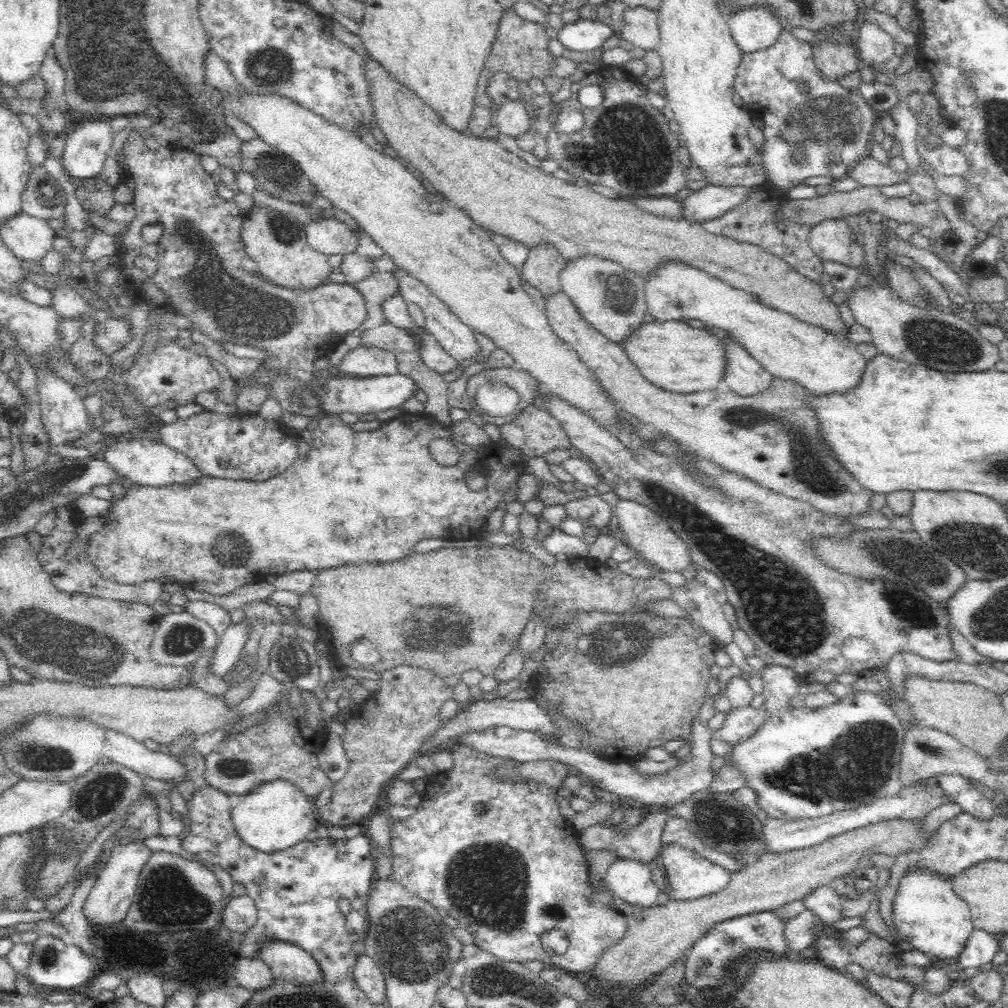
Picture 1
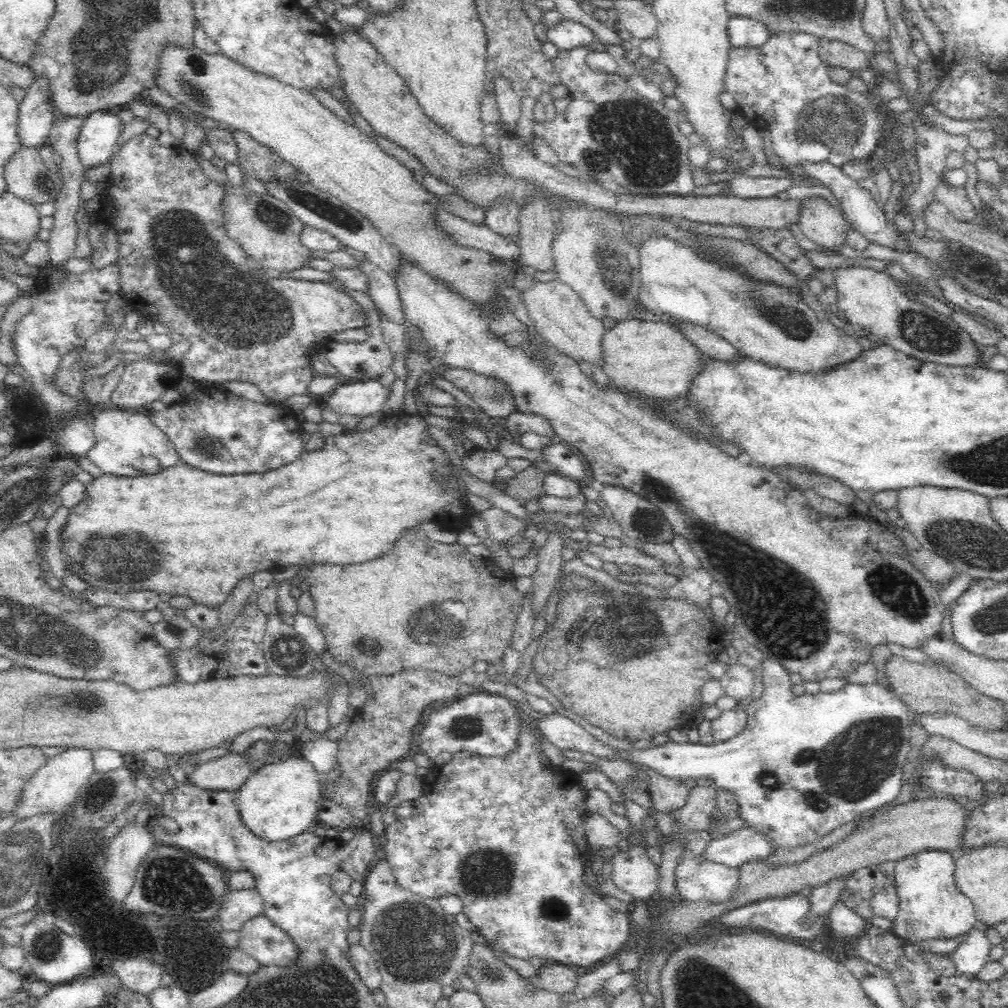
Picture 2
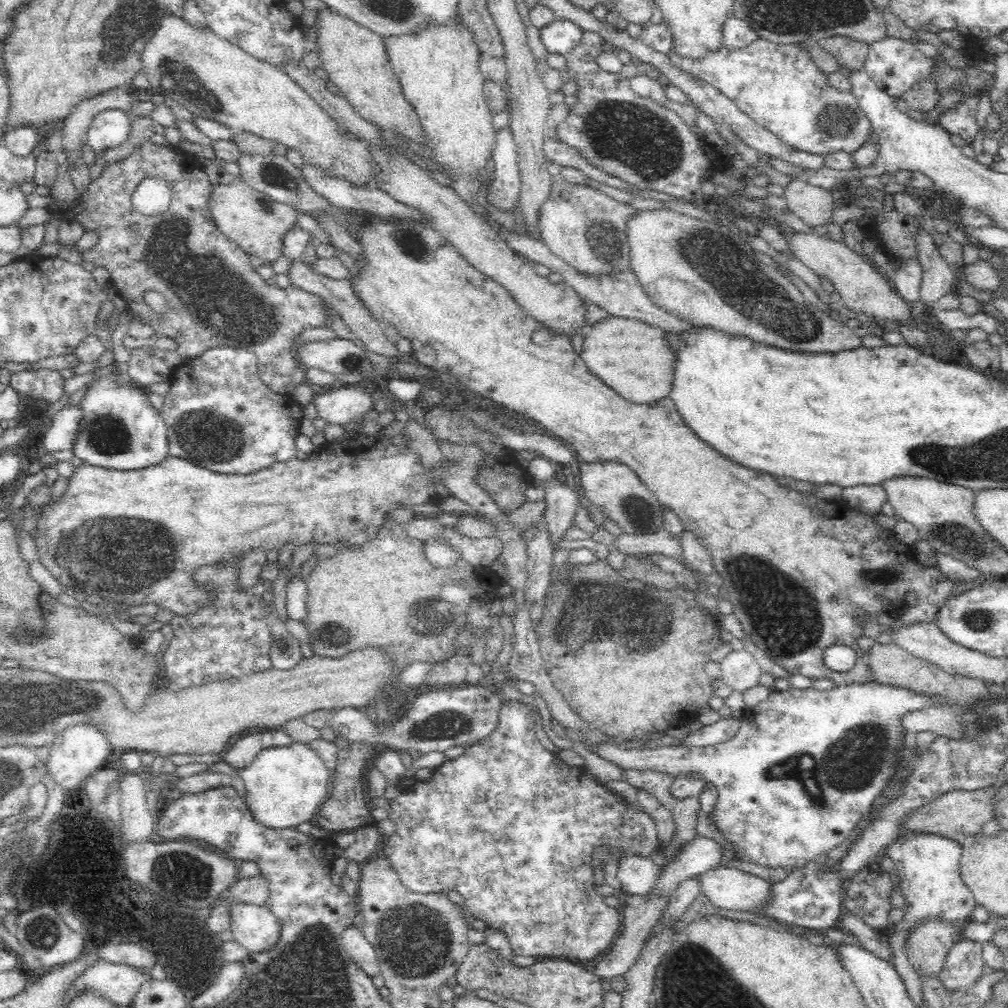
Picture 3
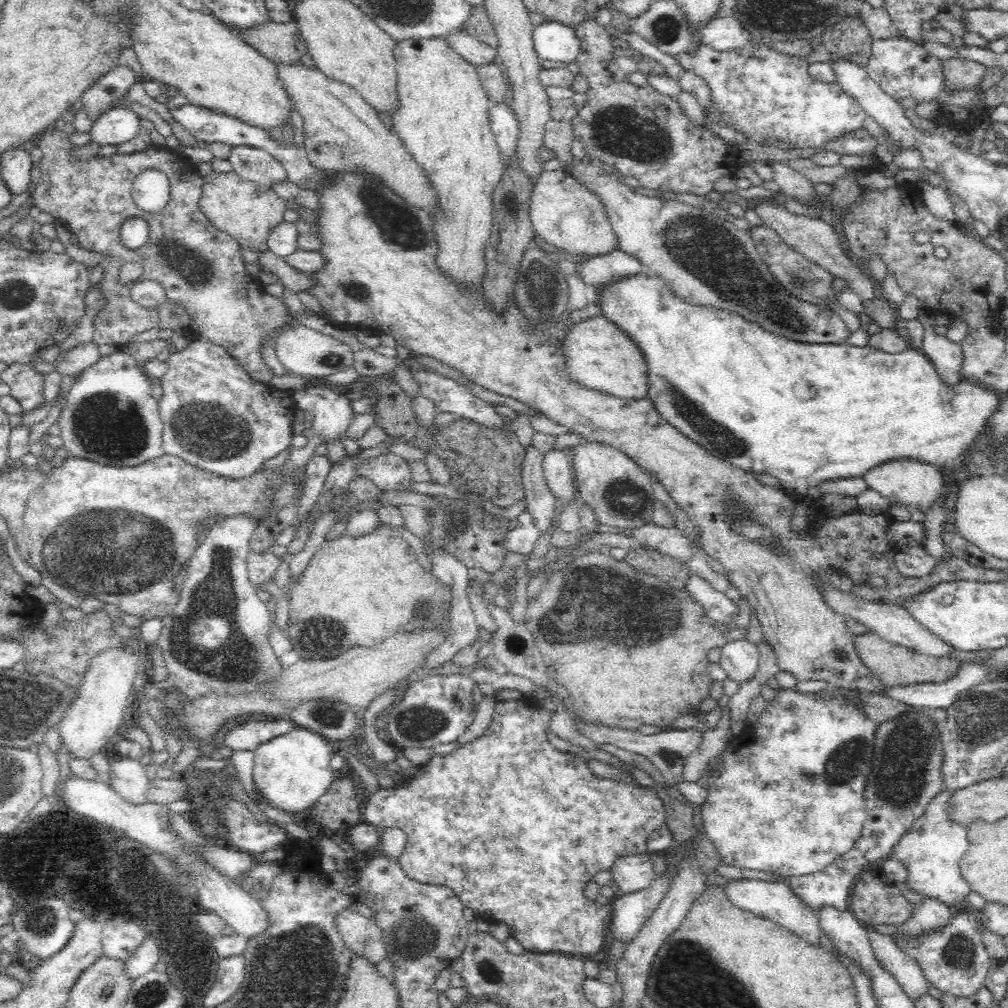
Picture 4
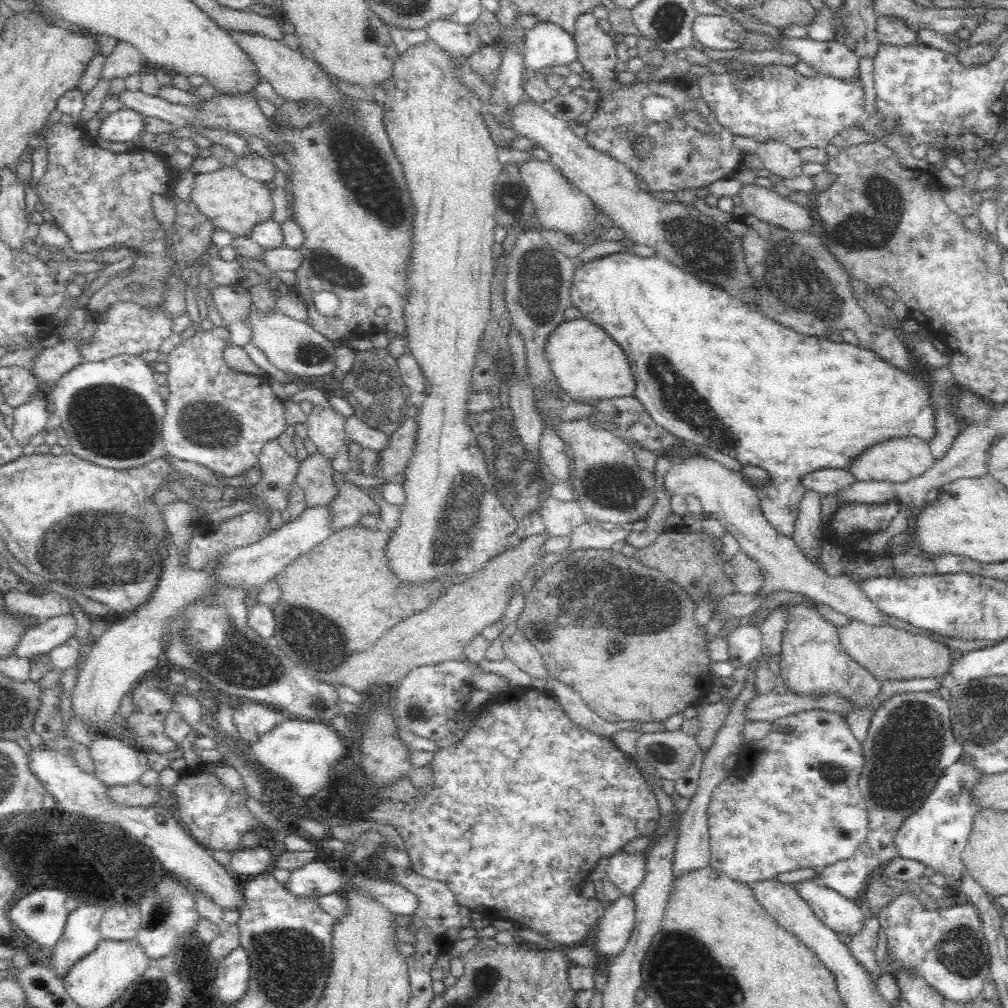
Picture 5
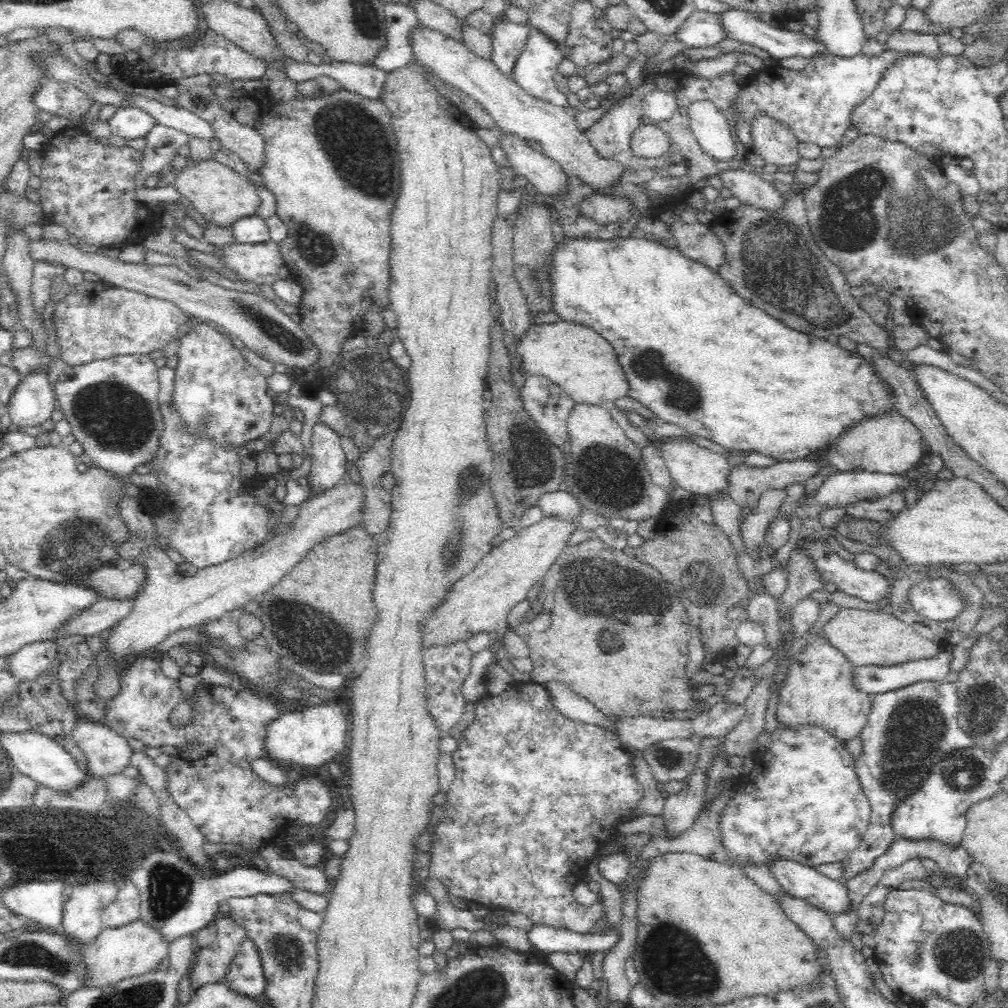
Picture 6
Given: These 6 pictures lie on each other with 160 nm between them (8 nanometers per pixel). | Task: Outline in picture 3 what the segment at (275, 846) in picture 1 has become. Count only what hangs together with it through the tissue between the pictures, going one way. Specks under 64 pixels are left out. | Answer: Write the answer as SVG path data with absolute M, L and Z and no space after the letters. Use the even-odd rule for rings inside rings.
M295 742L293 746L272 748L260 752L247 768L240 772L246 787L246 806L253 821L270 830L296 828L302 822L314 821L329 795L332 773L324 767L316 752L308 744Z

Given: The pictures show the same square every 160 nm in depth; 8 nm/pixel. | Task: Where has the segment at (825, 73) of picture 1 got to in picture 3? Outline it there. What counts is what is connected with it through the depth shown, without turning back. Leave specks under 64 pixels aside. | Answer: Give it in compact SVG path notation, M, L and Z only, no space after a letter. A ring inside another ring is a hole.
M832 36L816 42L822 50L832 54L840 67L849 68L850 71L862 70L865 66L869 44L855 40Z

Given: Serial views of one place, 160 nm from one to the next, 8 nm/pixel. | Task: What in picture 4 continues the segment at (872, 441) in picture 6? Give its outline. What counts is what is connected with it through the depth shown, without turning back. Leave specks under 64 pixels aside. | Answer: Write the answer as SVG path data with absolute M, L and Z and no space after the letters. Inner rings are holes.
M890 460L878 468L870 470L868 474L864 474L864 479L868 483L868 488L878 491L884 498L889 498L891 505L899 504L902 508L906 508L912 516L920 515L926 516L929 511L935 507L942 507L946 516L945 528L951 527L950 515L956 513L957 487L956 484L948 485L944 475L940 473L937 468L929 464L921 464L915 460Z

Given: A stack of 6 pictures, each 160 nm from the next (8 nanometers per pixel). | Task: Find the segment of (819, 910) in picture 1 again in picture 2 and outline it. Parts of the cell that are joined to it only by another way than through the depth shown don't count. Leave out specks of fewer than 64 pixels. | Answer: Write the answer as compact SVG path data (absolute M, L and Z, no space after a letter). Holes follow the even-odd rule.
M839 898L826 916L826 927L840 937L855 938L866 927L866 922L851 908L848 908Z

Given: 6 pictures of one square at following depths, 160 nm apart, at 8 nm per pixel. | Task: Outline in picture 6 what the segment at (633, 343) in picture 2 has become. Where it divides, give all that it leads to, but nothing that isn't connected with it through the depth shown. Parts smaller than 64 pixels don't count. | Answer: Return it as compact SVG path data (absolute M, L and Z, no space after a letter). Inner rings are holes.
M562 319L531 325L518 344L527 374L546 376L576 403L607 405L628 395L630 385L614 347L584 323Z

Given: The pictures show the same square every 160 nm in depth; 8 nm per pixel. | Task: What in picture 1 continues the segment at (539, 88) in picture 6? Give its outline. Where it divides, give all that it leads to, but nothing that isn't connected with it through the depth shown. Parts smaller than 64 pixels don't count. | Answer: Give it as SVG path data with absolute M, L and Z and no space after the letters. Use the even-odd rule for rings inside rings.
M578 18L574 23L565 24L554 34L564 48L589 54L612 38L614 32L609 23Z

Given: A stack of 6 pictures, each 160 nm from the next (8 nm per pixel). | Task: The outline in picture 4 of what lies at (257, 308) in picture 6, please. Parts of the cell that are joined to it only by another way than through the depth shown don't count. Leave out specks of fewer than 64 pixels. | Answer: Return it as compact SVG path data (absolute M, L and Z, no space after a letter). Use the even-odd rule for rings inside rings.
M296 321L291 326L286 326L286 330L280 336L276 336L274 341L278 361L287 373L300 378L323 378L355 366L354 351L348 343L312 330Z

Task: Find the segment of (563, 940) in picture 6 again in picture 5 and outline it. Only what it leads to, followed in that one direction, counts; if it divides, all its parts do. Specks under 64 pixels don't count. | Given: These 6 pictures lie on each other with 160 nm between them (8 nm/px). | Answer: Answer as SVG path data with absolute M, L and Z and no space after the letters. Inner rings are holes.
M622 895L613 900L600 917L596 950L604 956L616 956L624 950L634 924L636 903L633 895Z

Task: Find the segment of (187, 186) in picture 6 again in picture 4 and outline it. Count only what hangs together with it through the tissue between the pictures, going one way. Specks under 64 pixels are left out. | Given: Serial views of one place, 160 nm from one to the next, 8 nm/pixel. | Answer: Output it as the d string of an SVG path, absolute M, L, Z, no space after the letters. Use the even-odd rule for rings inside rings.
M203 167L204 186L200 196L200 210L215 228L232 236L241 247L262 255L269 251L269 235L284 222L286 202L271 188L256 186L242 180L234 171L217 172Z

